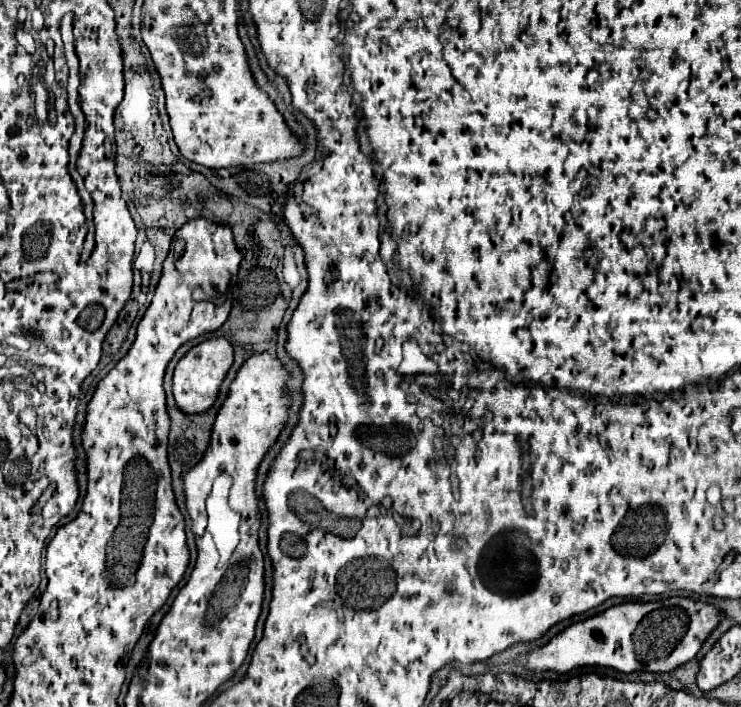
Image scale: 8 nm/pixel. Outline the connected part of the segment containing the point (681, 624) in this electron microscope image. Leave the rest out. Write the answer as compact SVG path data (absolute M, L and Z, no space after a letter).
M670 596L658 602L624 602L572 624L546 646L530 652L532 670L568 672L578 666L606 666L618 672L670 672L690 662L716 630L722 612L706 602Z

